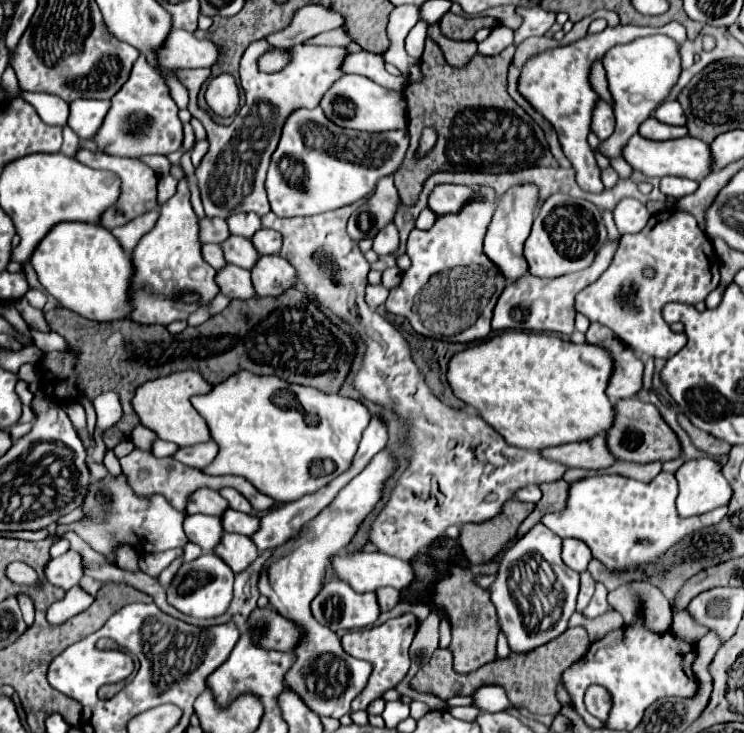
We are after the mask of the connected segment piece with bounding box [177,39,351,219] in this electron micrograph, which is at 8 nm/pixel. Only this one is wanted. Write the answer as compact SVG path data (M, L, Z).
M261 39L247 47L241 59L239 83L246 102L241 105L235 121L231 125L219 125L211 119L207 111L203 111L197 103L197 93L201 85L209 77L209 69L179 69L179 81L189 91L189 111L197 117L207 129L207 139L211 143L209 153L203 157L201 165L195 169L195 177L199 181L199 191L203 199L203 209L207 217L231 217L237 213L257 213L263 217L269 213L269 203L265 195L265 173L271 161L273 151L279 145L281 129L287 117L295 109L315 109L327 89L345 75L339 71L343 65L343 57L351 53L345 47L311 47L311 45L295 45L291 47L291 65L279 73L259 73L259 57L267 53L267 49L275 49L269 41Z

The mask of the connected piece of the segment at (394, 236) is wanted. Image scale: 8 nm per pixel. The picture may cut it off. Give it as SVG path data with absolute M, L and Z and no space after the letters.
M391 223L387 225L383 231L377 233L377 237L373 239L373 251L383 257L383 255L395 255L399 249L399 231L397 227Z

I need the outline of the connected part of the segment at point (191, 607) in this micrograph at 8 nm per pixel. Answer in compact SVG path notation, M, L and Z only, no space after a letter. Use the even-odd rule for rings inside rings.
M203 553L199 559L181 565L173 583L167 589L167 601L187 615L203 619L221 615L229 607L229 601L233 597L233 577L235 575L231 567L227 567L221 557L215 557L215 553Z

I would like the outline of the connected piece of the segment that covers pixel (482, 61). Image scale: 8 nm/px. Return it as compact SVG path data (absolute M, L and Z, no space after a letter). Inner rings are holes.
M427 39L421 59L427 81L423 87L407 85L403 95L409 105L407 131L411 133L411 143L421 141L425 127L437 131L437 143L425 157L415 157L417 151L409 147L401 171L395 175L395 187L405 205L415 205L423 183L439 171L483 169L483 173L509 173L509 169L557 167L541 127L507 95L507 67L513 53L513 45L495 57L475 53L465 67L453 67L447 63L441 47L433 39Z

